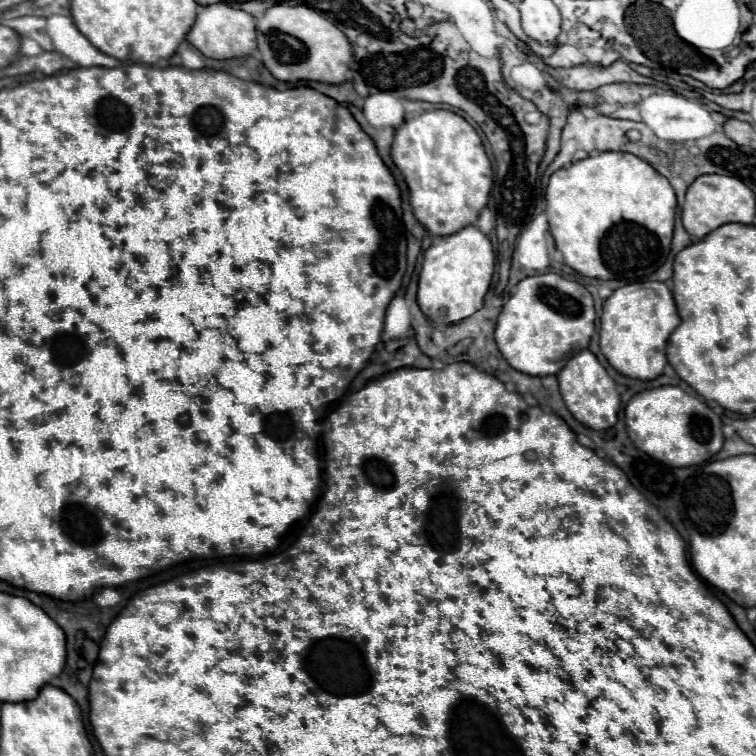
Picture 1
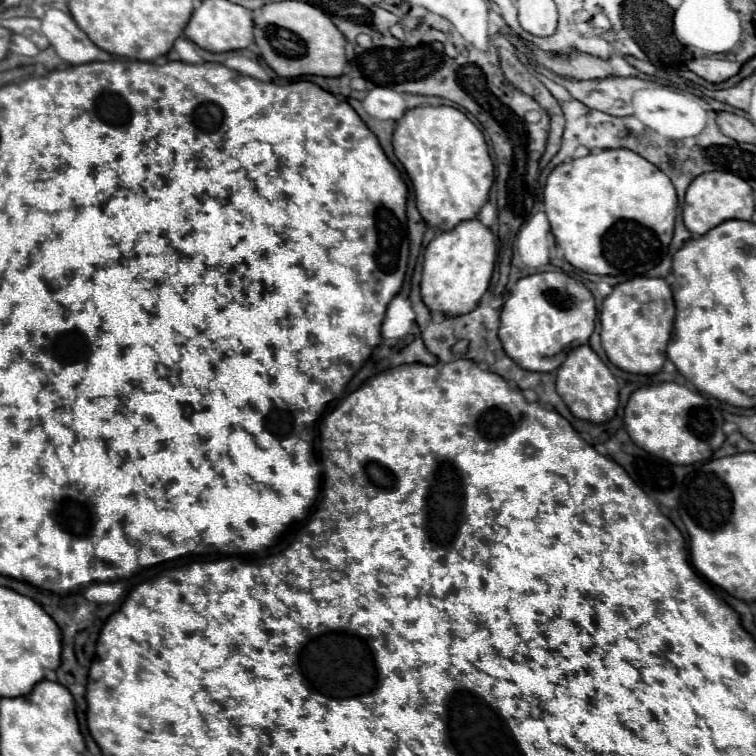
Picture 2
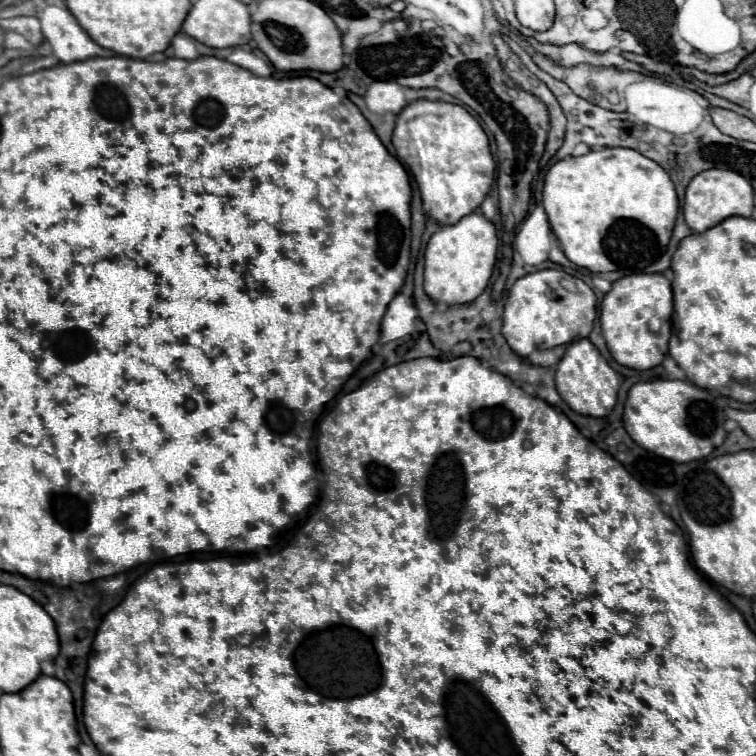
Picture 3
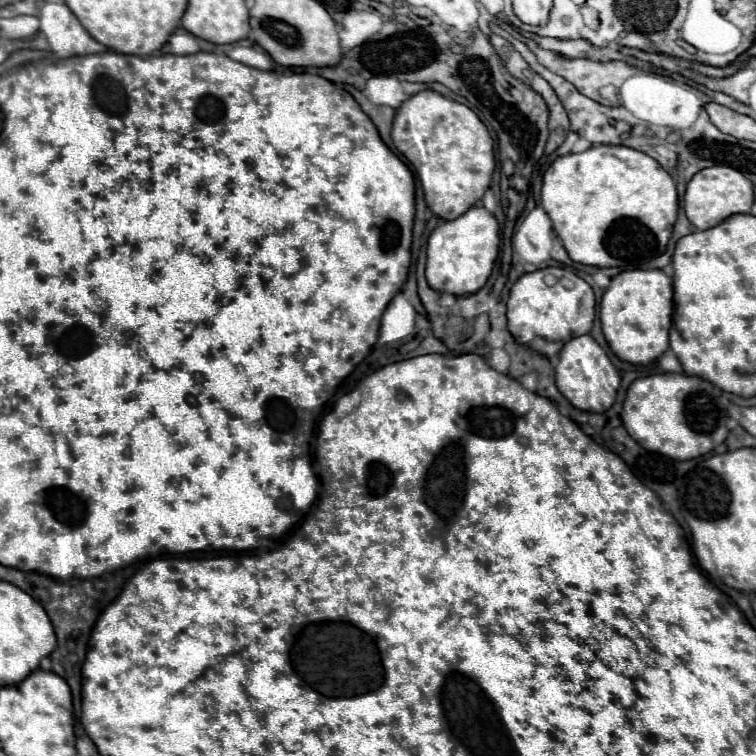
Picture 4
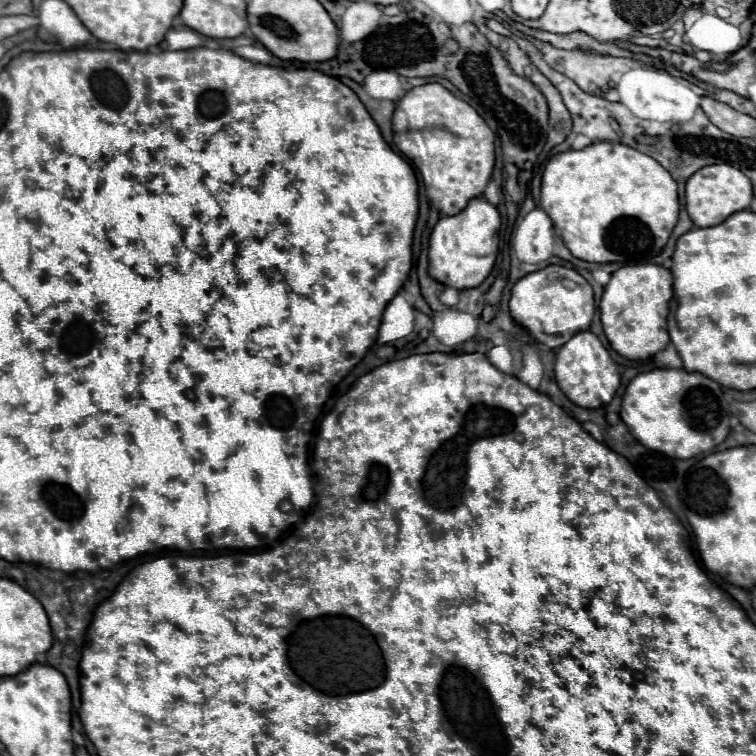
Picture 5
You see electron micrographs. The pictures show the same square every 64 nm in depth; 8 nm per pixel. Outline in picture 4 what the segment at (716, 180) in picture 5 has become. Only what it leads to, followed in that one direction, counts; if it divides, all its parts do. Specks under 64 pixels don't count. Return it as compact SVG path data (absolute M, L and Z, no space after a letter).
M712 166L696 172L688 182L686 196L684 196L686 216L690 224L694 224L698 230L714 228L732 214L748 214L752 204L754 204L754 192L750 180L746 180L742 172L730 166Z

